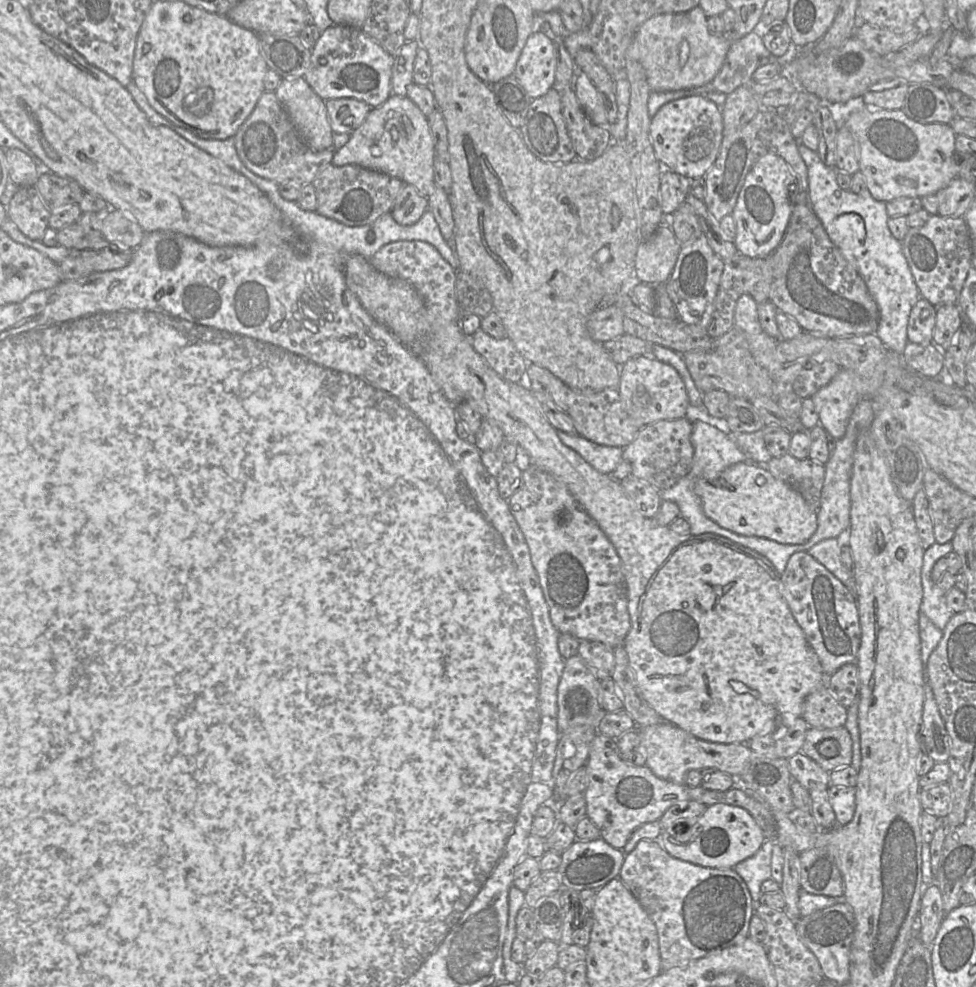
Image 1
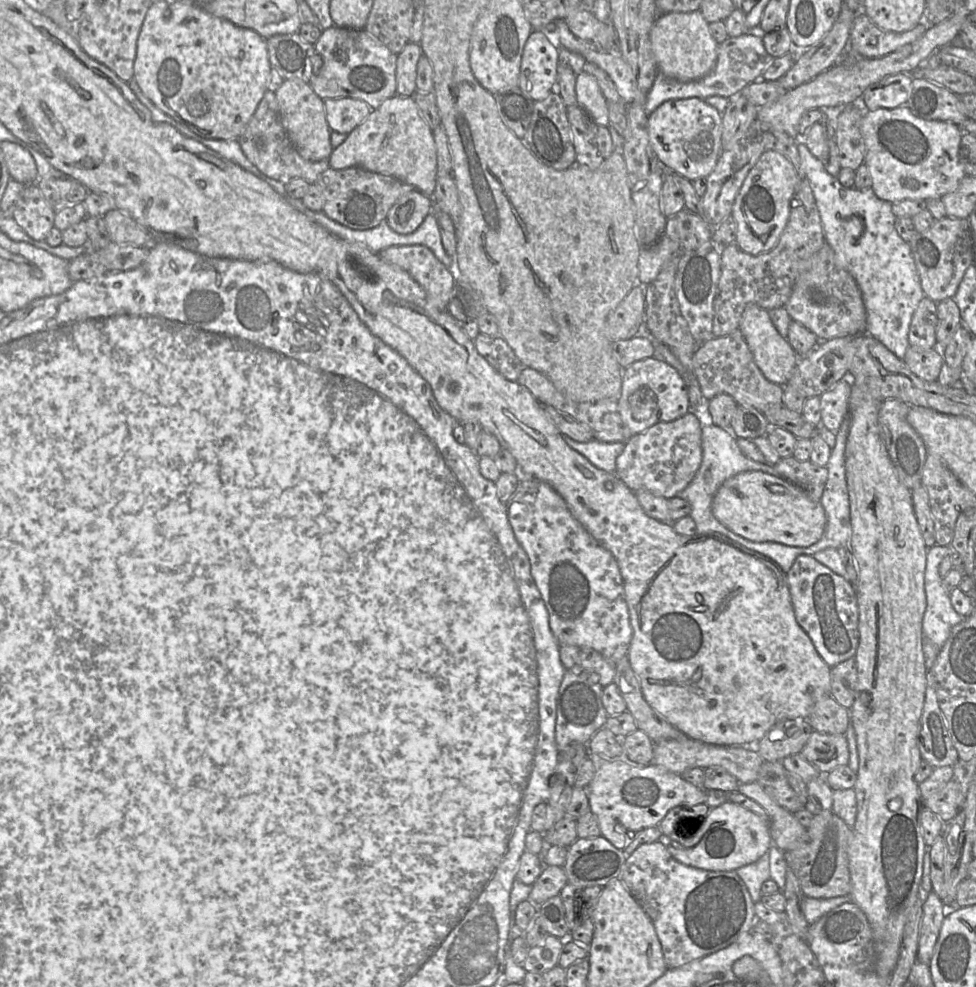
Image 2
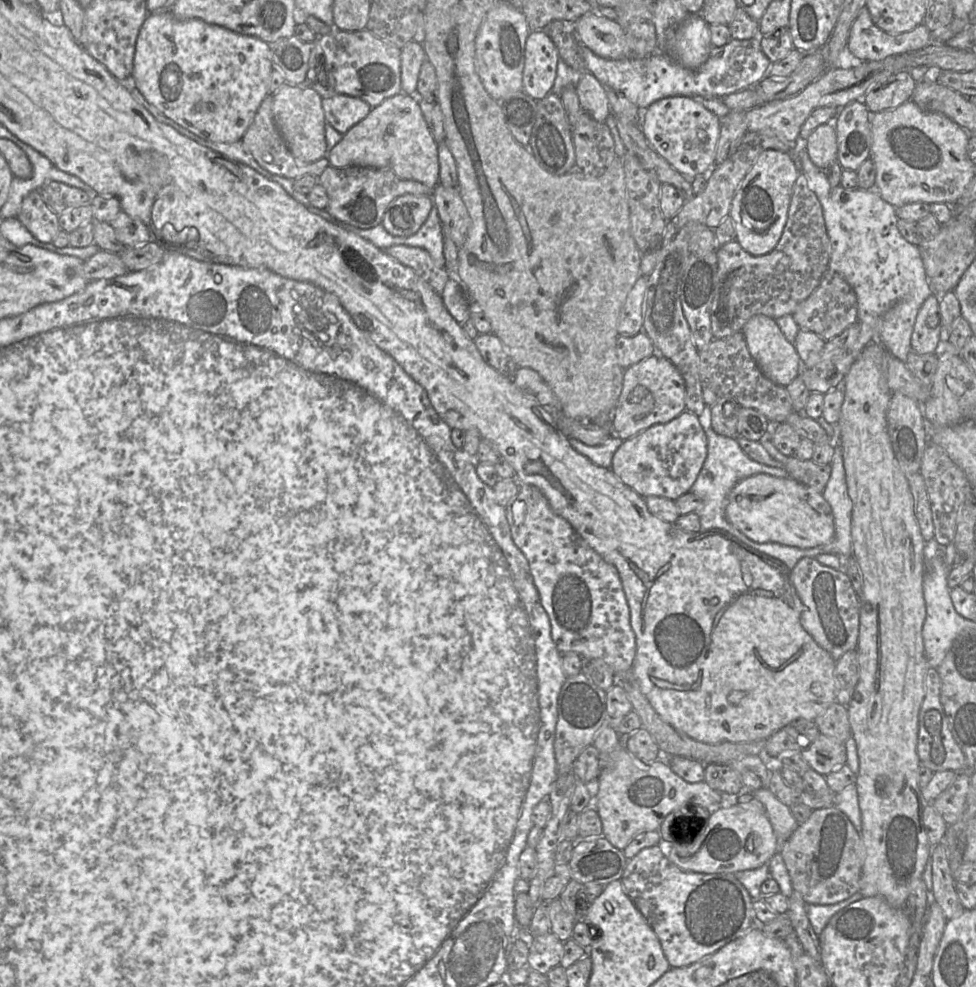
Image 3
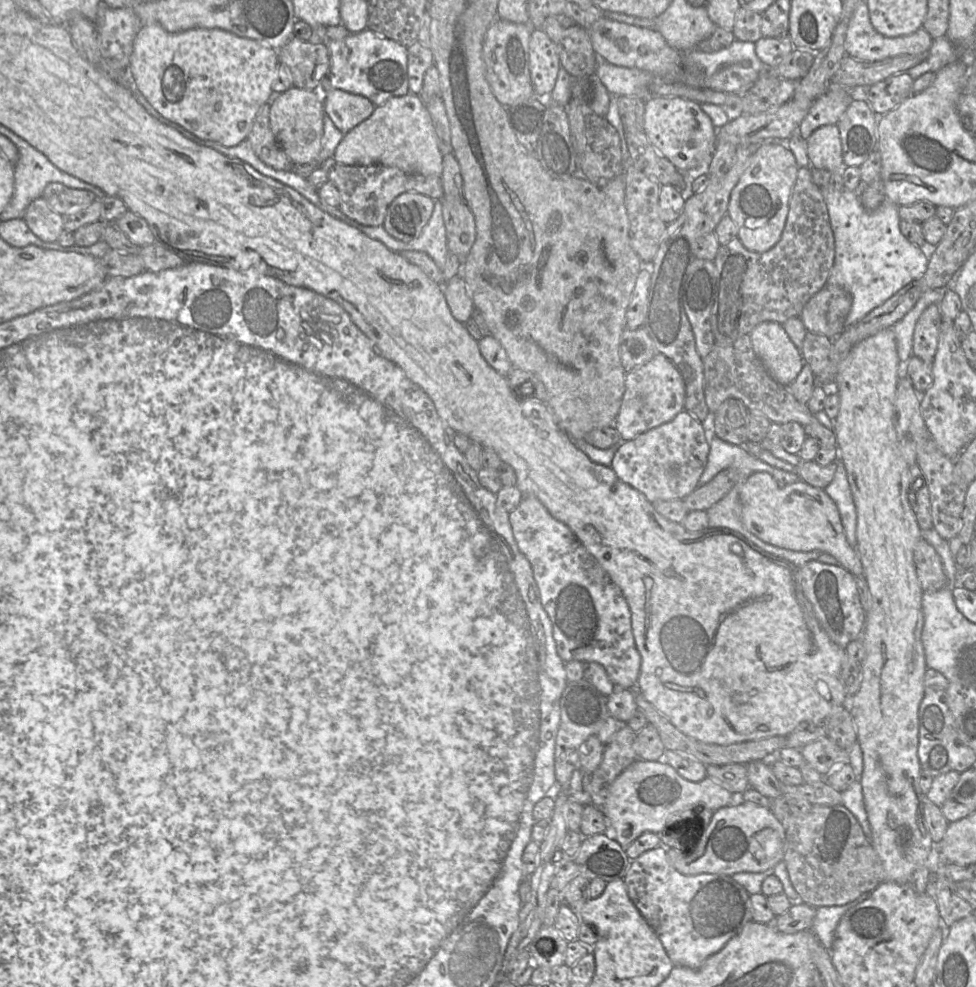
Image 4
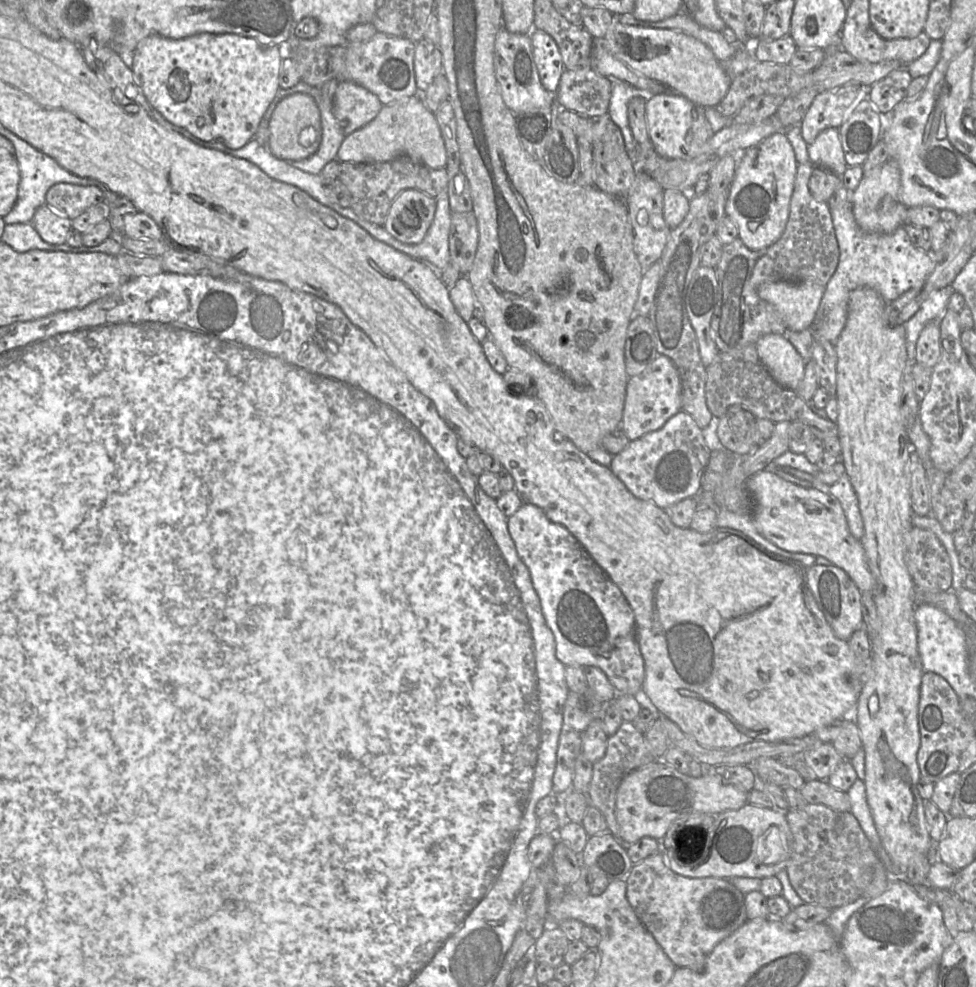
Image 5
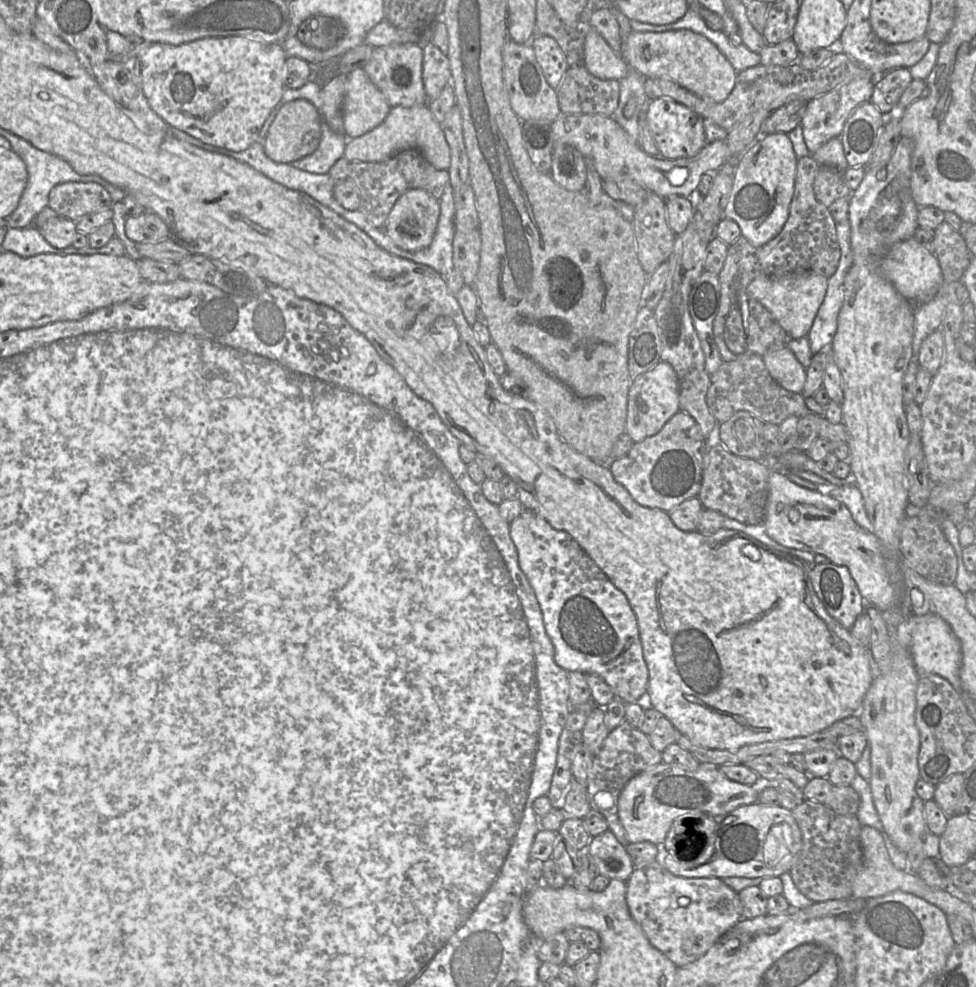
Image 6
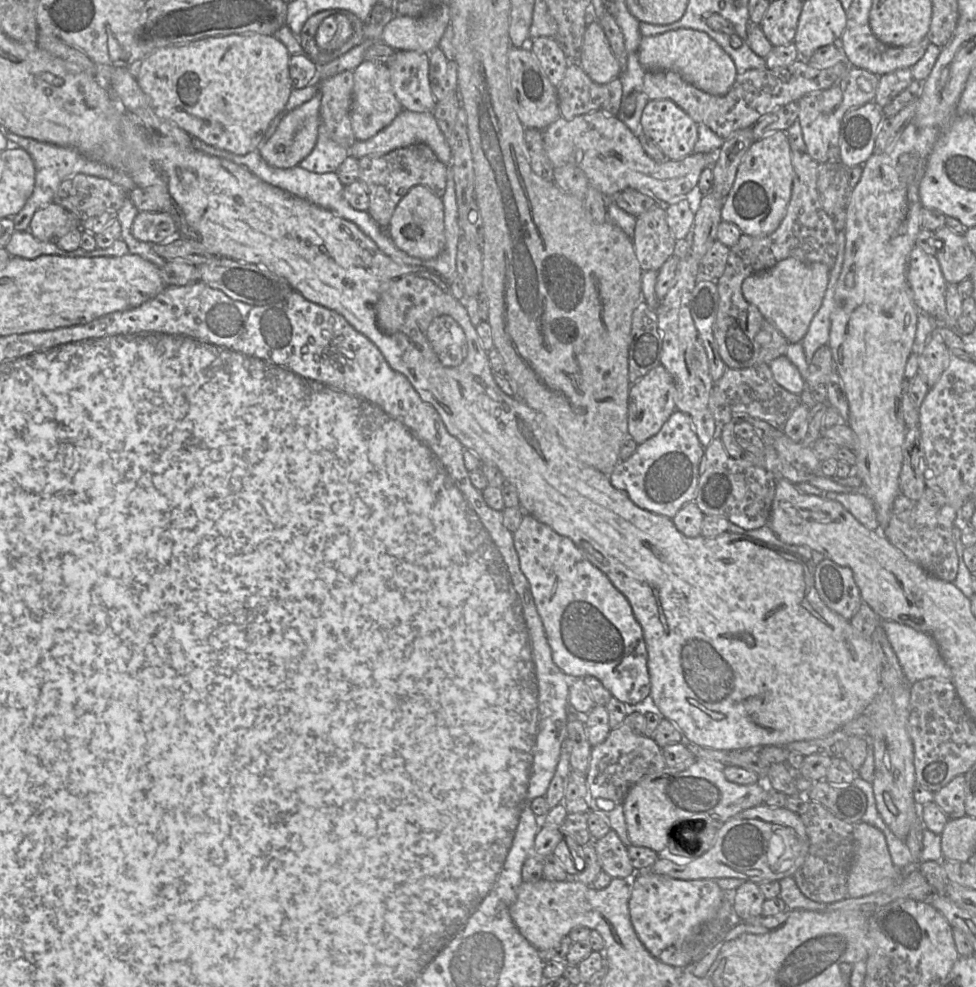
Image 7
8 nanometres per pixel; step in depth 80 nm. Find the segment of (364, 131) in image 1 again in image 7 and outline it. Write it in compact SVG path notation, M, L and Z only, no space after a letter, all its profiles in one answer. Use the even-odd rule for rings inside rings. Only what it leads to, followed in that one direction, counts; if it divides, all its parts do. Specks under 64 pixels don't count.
M402 109L387 127L368 140L356 140L355 143L347 149L348 155L360 159L364 156L384 155L395 149L418 142L428 145L442 163L446 165L451 163L451 148L448 145L446 137L440 130L436 119L433 116L433 112L413 112L407 109Z

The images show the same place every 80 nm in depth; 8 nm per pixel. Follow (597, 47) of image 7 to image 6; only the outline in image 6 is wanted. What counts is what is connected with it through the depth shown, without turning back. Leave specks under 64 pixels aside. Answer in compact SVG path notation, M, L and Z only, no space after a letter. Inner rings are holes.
M587 27L584 36L582 65L596 78L621 80L629 66L621 53L615 53L604 38L594 29Z

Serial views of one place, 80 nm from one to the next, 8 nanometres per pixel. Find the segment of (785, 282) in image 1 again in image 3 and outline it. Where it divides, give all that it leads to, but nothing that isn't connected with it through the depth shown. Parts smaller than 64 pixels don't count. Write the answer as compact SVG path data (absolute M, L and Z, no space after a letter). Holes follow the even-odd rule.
M828 268L819 285L797 306L792 316L800 329L815 332L828 341L858 321L857 311L857 296L852 287L839 273Z

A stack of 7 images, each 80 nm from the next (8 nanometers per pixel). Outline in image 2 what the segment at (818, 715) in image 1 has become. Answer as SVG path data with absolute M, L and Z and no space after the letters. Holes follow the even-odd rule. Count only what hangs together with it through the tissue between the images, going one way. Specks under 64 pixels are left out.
M826 695L814 705L807 720L814 731L845 735L850 723L850 711L831 695Z

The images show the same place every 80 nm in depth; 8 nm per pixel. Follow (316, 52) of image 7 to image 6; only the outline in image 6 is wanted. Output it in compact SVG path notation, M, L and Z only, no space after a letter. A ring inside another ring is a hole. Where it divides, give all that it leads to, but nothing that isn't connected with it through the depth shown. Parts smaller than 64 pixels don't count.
M316 14L304 20L293 32L304 45L326 50L343 38L345 28L336 18Z

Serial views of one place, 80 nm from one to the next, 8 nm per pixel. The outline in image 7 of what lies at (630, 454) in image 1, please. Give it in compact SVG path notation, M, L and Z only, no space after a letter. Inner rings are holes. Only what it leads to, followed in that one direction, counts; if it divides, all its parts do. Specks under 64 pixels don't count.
M676 409L656 435L639 444L627 460L620 461L615 466L608 476L609 481L615 489L624 492L640 509L672 519L684 505L695 501L704 451L705 448L694 431L690 416Z

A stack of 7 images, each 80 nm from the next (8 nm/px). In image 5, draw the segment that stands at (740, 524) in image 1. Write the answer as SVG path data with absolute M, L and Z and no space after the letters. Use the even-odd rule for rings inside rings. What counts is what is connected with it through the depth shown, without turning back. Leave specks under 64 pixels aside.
M765 469L747 480L754 508L751 514L758 532L776 546L790 551L823 556L843 569L861 592L874 593L876 580L869 569L860 540L850 532L839 500L817 488L804 488L788 482L772 469Z

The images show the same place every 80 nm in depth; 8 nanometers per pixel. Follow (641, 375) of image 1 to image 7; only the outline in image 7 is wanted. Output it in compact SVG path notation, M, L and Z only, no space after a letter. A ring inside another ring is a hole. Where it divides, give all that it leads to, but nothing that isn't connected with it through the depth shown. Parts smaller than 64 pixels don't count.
M661 364L630 386L628 395L628 433L642 444L656 435L670 415L676 410L675 383L673 377Z

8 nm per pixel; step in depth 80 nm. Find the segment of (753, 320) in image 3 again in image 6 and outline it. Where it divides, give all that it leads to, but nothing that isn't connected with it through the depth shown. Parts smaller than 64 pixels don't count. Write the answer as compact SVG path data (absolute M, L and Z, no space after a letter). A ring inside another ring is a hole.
M787 346L768 350L762 358L769 373L780 386L793 393L803 391L807 369Z

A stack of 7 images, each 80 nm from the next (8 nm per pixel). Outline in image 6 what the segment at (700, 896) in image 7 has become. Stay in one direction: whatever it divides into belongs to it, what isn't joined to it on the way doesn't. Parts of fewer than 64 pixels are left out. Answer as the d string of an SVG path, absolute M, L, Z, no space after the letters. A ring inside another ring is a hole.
M661 861L634 869L627 880L626 901L633 919L641 927L653 947L678 968L703 956L716 941L743 919L738 893L719 878L684 878L670 873Z

